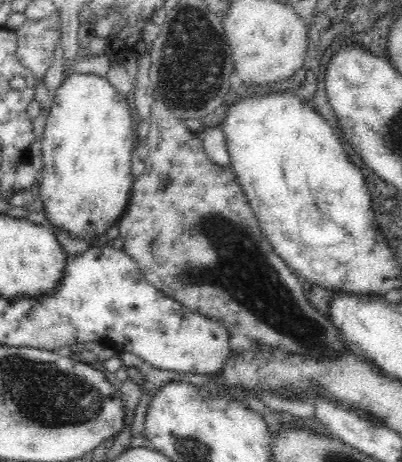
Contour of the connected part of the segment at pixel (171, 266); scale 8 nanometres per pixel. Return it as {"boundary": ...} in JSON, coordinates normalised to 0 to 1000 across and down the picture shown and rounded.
{"boundary":[[[391,216],[378,221],[371,266],[358,370],[328,394],[316,444],[289,481],[306,539],[341,567],[363,608],[473,673],[547,695],[570,723],[602,723],[652,753],[776,779],[851,773],[868,747],[813,684],[769,658],[751,604],[667,524],[582,374],[532,355],[483,286]]]}

